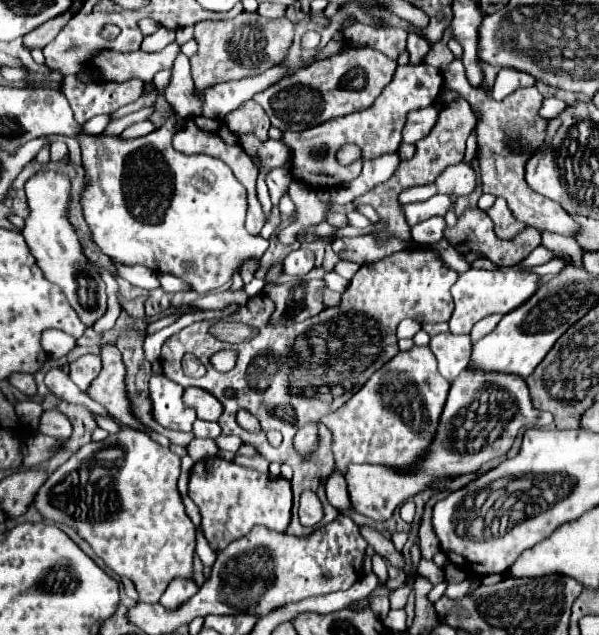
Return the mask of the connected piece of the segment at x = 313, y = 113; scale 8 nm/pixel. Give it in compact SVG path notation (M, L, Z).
M344 49L342 53L336 53L328 59L314 61L308 67L298 69L296 73L280 79L278 83L270 85L268 89L256 93L254 101L258 105L262 105L262 109L266 111L266 115L270 117L270 123L274 127L284 129L284 131L304 131L308 127L326 123L330 119L368 109L374 103L374 99L382 93L382 89L392 81L392 75L394 75L396 67L398 67L398 63L390 57L386 57L380 51L374 51L374 49Z

